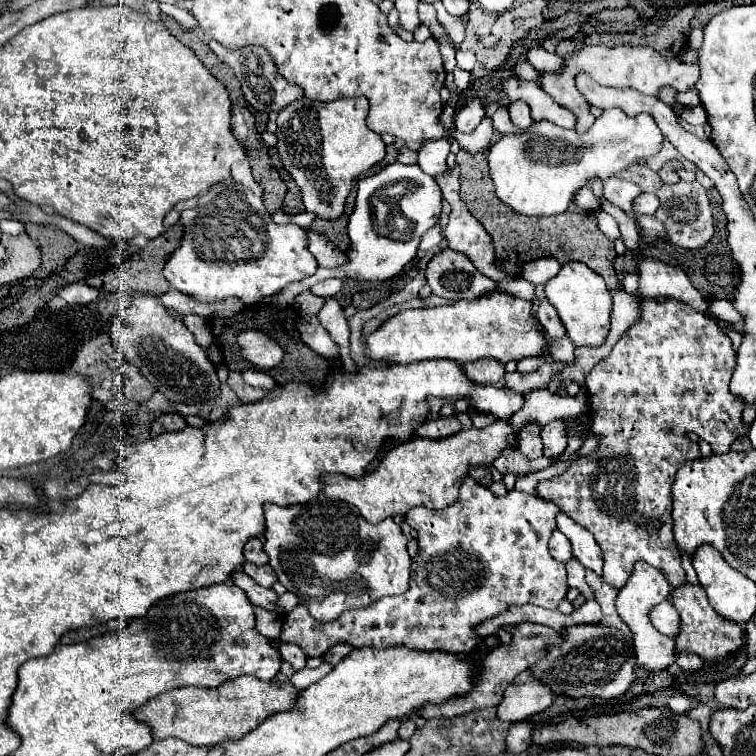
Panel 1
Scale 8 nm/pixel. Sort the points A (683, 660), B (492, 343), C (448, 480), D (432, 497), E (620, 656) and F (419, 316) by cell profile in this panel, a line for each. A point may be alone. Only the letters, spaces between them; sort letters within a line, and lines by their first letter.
A
B F
C D
E

